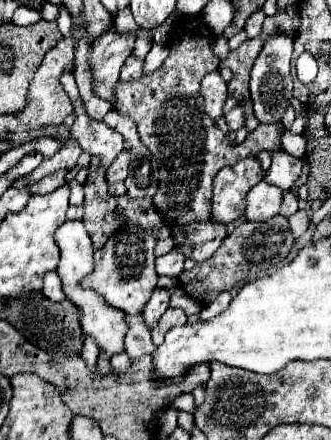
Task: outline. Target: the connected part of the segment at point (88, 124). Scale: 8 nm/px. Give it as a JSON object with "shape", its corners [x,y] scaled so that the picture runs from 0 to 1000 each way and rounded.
{"shape":[[[199,164],[187,173],[187,195],[193,195],[199,214],[211,218],[224,250],[230,250],[230,277],[211,291],[211,314],[224,314],[254,345],[272,345],[278,355],[302,359],[308,382],[326,382],[338,373],[338,364],[375,336],[369,309],[350,295],[326,291],[314,277],[296,277],[296,273],[284,277],[260,259],[260,250],[242,236],[242,214],[236,214],[218,164]]]}

